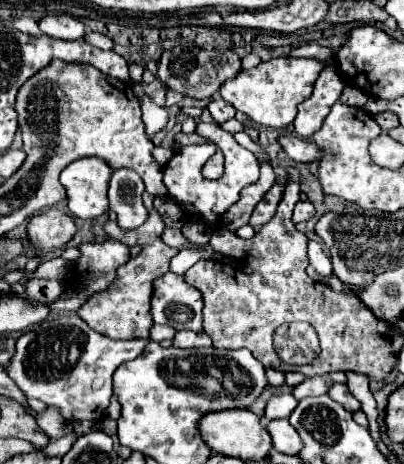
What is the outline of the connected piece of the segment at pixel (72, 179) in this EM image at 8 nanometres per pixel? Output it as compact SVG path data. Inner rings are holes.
M81 158L71 162L63 172L61 172L61 184L67 190L67 208L71 214L79 216L81 220L95 220L103 214L109 212L109 198L107 198L107 188L109 188L109 178L111 170L105 160L101 158Z

